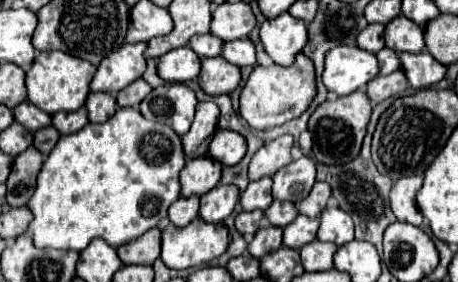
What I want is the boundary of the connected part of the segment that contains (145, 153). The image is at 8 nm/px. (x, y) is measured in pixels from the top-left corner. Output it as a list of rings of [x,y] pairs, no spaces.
[[[132,107],[118,109],[106,123],[88,123],[82,131],[62,135],[50,155],[46,157],[42,171],[38,173],[34,195],[30,197],[28,209],[34,219],[30,233],[34,245],[40,249],[72,249],[82,251],[94,237],[104,239],[112,247],[128,243],[148,229],[156,227],[166,217],[168,207],[180,197],[178,173],[186,159],[180,137],[166,125],[146,121],[140,111]]]

